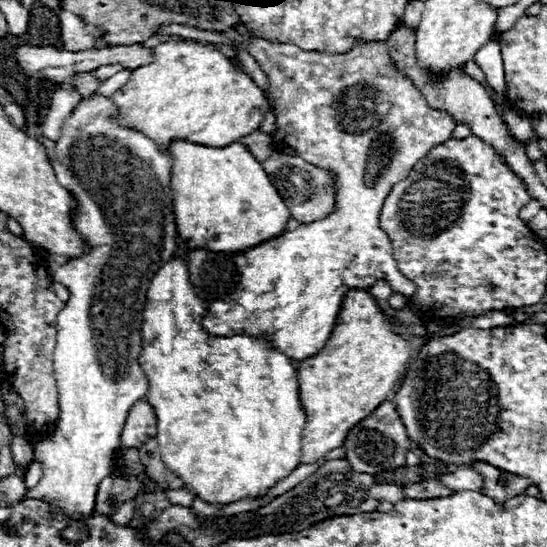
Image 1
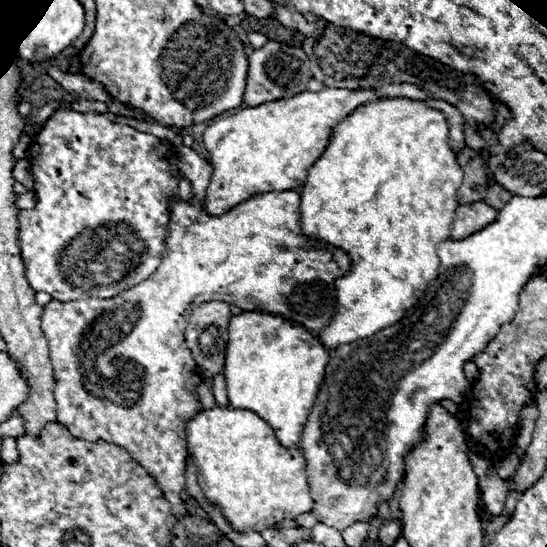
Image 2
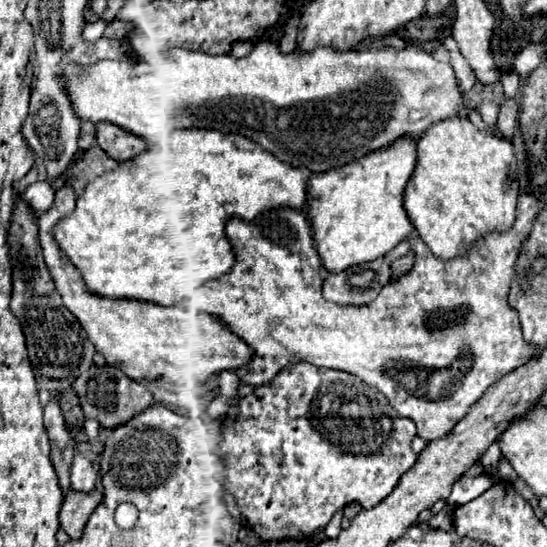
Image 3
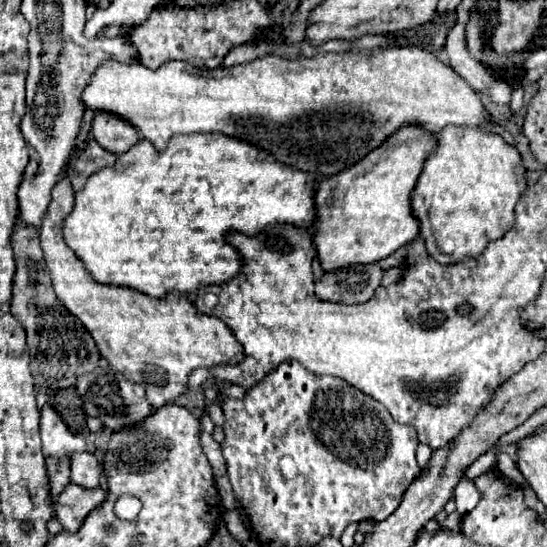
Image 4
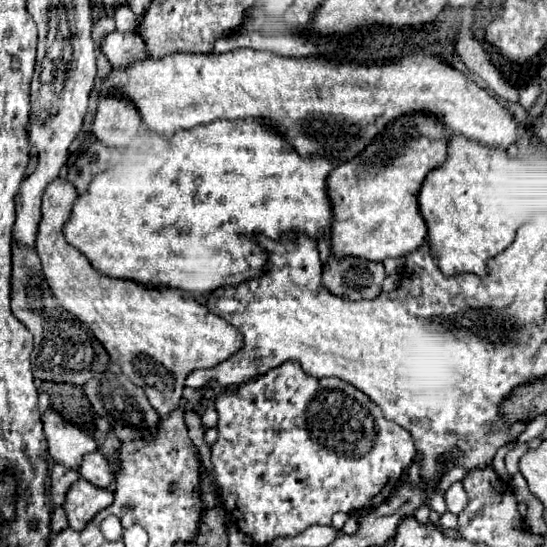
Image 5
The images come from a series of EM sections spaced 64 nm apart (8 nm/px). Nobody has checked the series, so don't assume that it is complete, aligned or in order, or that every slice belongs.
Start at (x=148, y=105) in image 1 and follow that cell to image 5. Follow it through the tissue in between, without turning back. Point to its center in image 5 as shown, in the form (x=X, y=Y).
(x=472, y=206)

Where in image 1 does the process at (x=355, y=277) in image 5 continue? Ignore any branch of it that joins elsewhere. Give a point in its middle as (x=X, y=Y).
(x=307, y=189)

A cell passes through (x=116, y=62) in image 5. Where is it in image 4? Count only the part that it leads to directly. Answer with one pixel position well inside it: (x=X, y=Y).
(x=54, y=117)

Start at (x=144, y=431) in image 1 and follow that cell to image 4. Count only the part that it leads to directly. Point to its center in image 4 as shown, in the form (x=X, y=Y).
(x=116, y=135)

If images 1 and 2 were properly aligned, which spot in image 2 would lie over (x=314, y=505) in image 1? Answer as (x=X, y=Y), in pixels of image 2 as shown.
(x=370, y=54)

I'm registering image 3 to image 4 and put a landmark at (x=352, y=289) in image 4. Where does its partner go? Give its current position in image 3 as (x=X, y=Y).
(x=356, y=284)

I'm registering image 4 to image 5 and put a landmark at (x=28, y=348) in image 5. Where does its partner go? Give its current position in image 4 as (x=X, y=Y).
(x=27, y=352)

